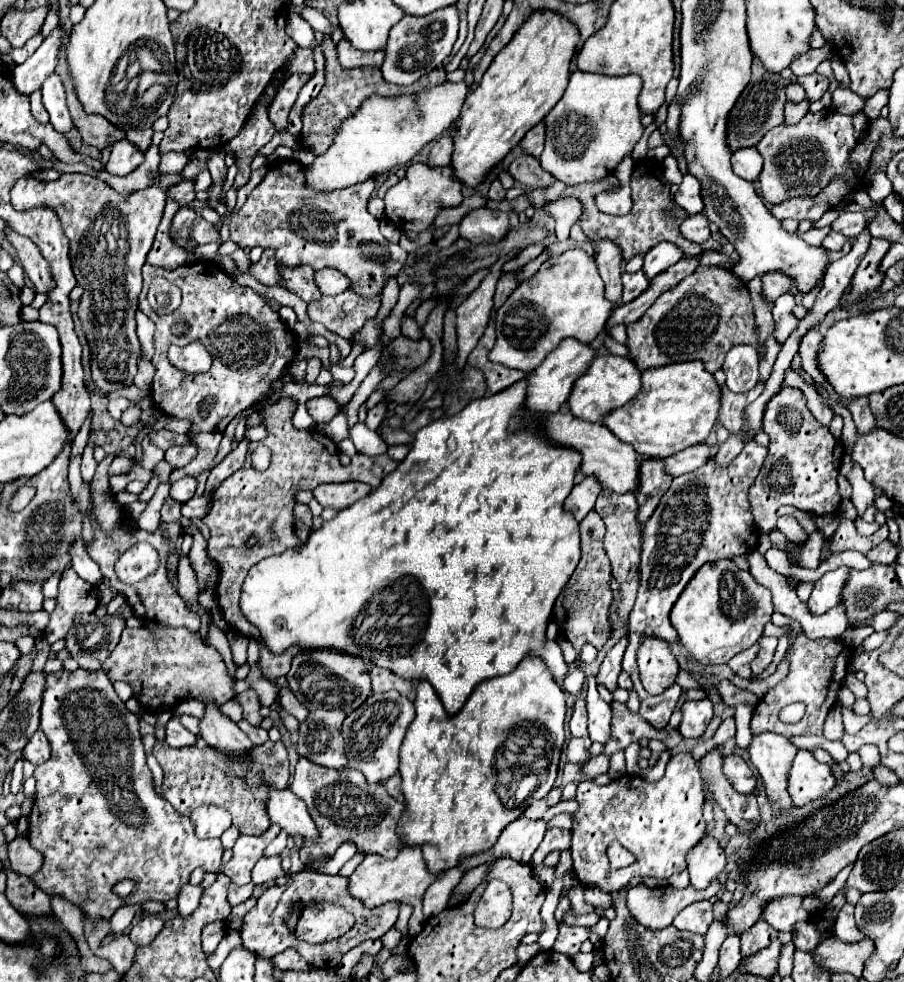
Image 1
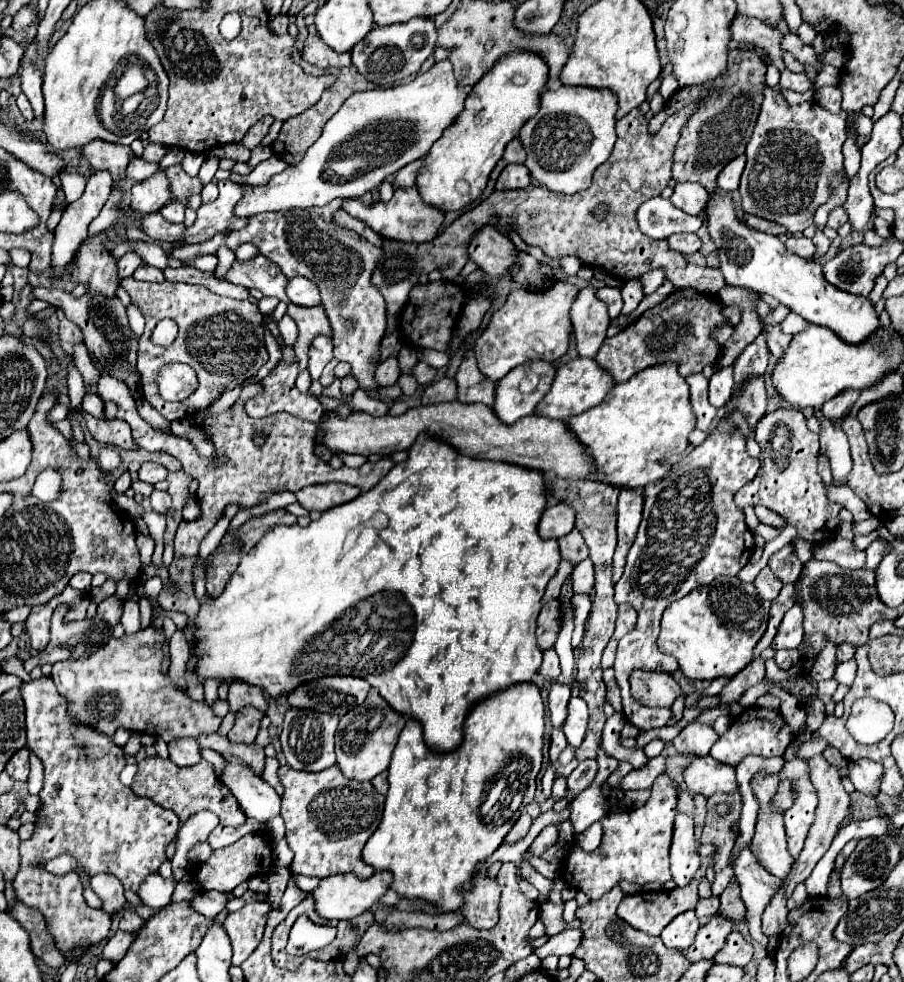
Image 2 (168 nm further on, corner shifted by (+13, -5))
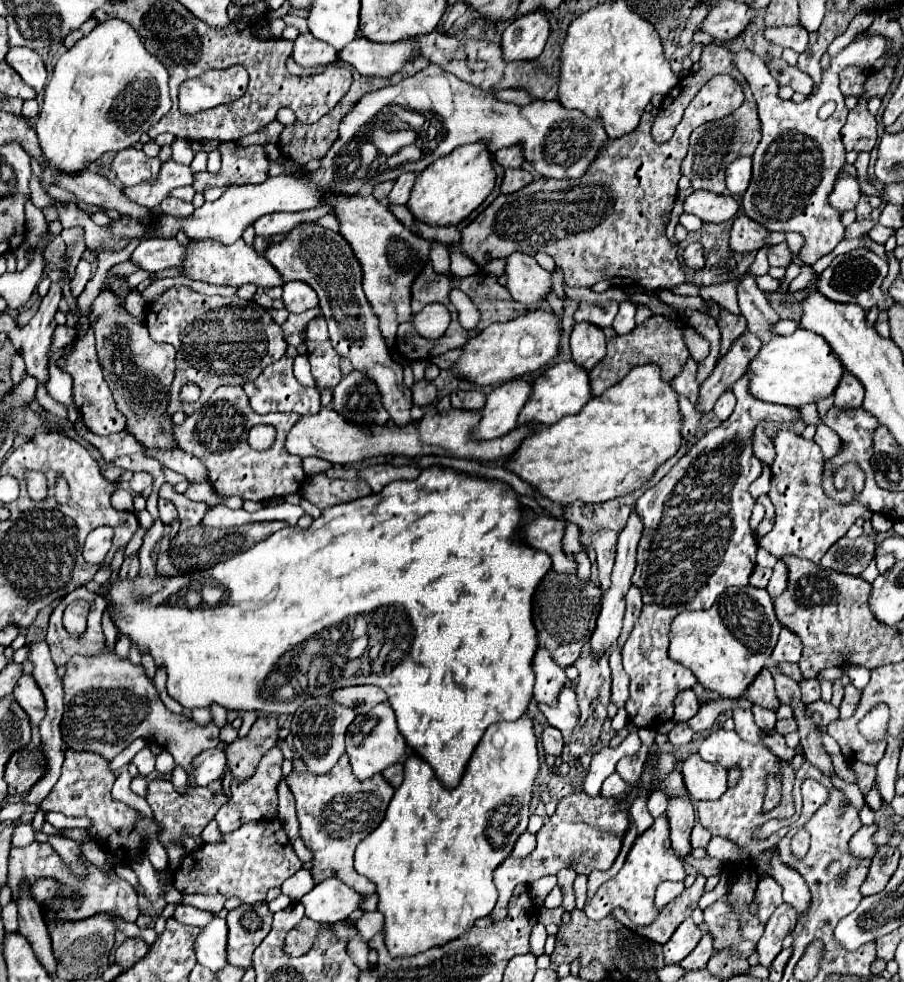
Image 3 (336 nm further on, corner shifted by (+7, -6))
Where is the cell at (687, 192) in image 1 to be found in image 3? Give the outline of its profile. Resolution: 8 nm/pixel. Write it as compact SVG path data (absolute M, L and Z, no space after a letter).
M693 191L685 199L685 213L697 215L701 221L723 223L731 219L739 209L739 203L731 195L717 195L709 191Z

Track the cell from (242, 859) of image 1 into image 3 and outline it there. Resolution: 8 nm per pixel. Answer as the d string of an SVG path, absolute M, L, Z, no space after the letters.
M279 819L251 821L227 833L221 843L205 843L201 849L187 853L175 873L175 889L179 893L237 895L243 903L253 905L255 901L265 901L267 891L271 887L281 887L285 879L301 869L301 865Z

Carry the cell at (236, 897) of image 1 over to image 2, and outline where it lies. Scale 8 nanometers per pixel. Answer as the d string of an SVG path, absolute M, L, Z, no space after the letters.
M211 890L211 892L197 892L193 896L193 900L191 900L193 910L195 912L199 910L199 914L203 914L203 916L207 916L211 920L225 908L225 904L227 904L225 894L223 892L215 892L215 890Z

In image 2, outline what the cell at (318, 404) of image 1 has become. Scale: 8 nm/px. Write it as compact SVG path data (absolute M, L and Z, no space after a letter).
M281 358L271 370L271 374L259 380L263 392L245 402L245 412L251 418L265 418L269 414L283 410L295 414L297 418L319 422L323 414L323 406L313 394L303 394L295 388L297 374L299 374L297 360L293 364L287 364Z

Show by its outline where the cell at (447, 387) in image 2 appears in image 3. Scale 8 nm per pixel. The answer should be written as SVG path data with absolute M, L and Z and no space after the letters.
M425 379L415 383L411 387L411 391L413 391L413 403L419 405L419 407L425 407L425 405L429 405L437 399L437 387L433 383L425 381Z

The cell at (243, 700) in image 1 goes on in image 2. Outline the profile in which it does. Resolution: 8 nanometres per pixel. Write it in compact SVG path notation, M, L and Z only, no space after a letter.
M243 708L239 714L237 714L237 720L235 720L235 726L231 728L229 732L229 740L233 744L253 744L255 738L257 738L257 732L259 732L259 722L265 714L257 708Z

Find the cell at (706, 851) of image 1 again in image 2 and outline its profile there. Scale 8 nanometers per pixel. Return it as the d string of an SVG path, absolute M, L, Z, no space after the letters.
M677 814L671 840L671 874L677 886L687 886L699 868L697 842L693 836L693 818L689 814Z

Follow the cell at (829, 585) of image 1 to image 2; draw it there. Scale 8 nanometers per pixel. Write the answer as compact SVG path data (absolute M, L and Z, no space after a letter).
M795 604L783 618L775 638L773 638L773 648L781 650L781 648L797 648L803 640L803 610L799 604Z

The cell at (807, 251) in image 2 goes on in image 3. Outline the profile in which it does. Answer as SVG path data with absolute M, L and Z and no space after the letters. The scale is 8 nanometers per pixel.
M779 243L769 251L769 265L771 267L789 267L791 257L793 257L793 253L791 253L789 245L787 243Z

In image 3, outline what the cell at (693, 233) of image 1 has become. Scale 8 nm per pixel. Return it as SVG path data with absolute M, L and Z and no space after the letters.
M689 243L683 251L683 261L687 267L693 269L703 269L705 267L705 255L703 255L703 247L699 243Z

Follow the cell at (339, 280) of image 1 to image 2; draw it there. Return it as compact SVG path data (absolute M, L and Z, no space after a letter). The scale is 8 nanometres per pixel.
M299 276L291 278L285 292L291 304L297 304L297 306L319 306L321 304L319 288L307 278L299 278Z

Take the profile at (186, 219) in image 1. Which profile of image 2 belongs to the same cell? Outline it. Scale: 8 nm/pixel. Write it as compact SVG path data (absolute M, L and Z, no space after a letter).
M169 200L161 210L161 216L169 222L183 222L185 216L185 204L181 200Z

